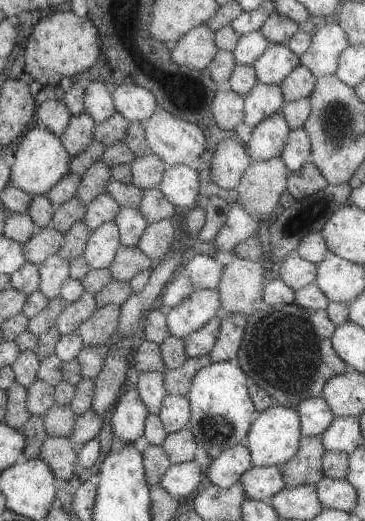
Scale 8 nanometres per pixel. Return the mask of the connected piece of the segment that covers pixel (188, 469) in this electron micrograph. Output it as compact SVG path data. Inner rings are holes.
M194 461L170 464L165 474L161 476L159 486L178 502L191 494L199 483L204 483L201 468Z

